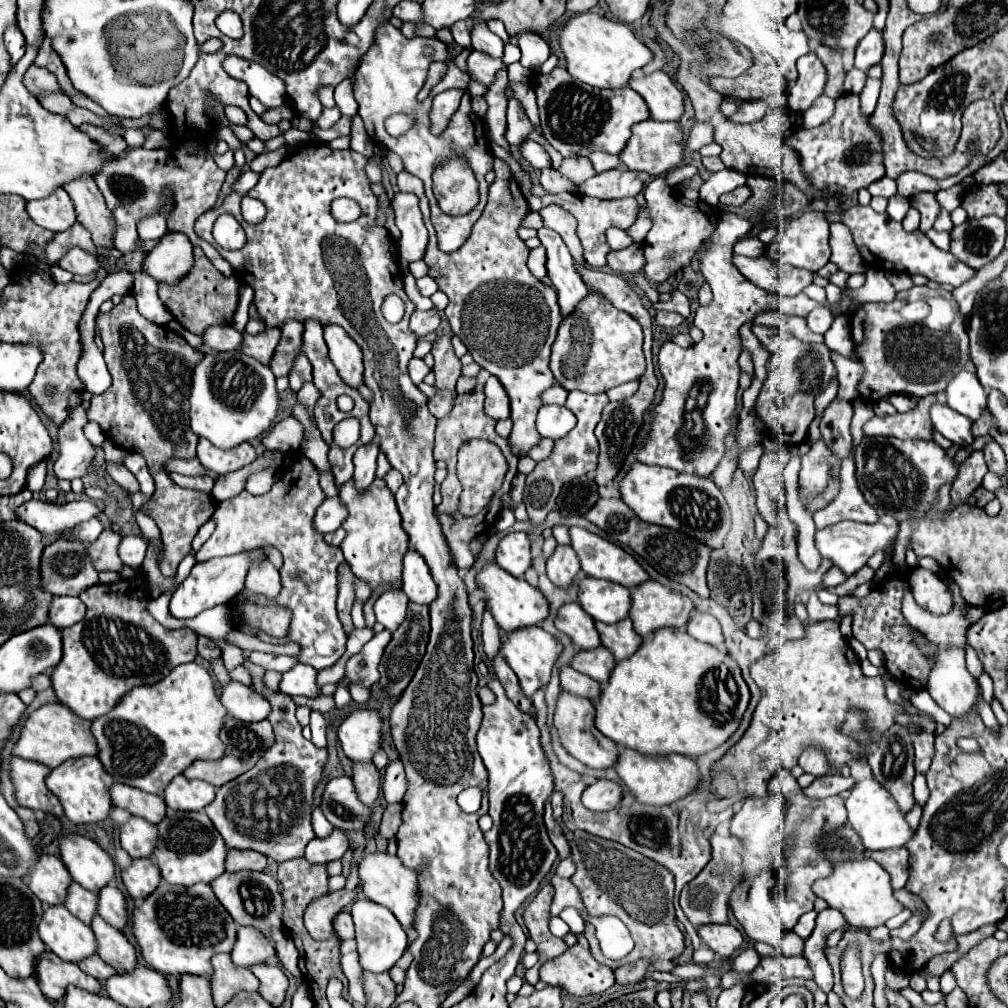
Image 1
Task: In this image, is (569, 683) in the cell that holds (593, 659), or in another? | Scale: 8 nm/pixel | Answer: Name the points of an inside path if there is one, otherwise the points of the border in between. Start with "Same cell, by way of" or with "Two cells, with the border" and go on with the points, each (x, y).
Two cells, with the border (570, 666), (575, 671), (580, 671), (602, 684)

